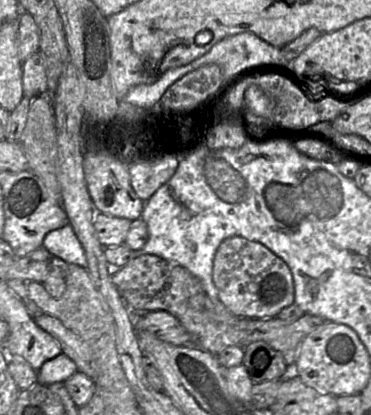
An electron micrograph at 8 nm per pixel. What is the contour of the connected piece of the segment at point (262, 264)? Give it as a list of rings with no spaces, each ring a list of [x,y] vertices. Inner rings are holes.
[[[241,236],[228,237],[221,242],[213,260],[212,279],[219,301],[238,318],[274,318],[283,308],[294,303],[294,281],[286,262],[263,244]]]

